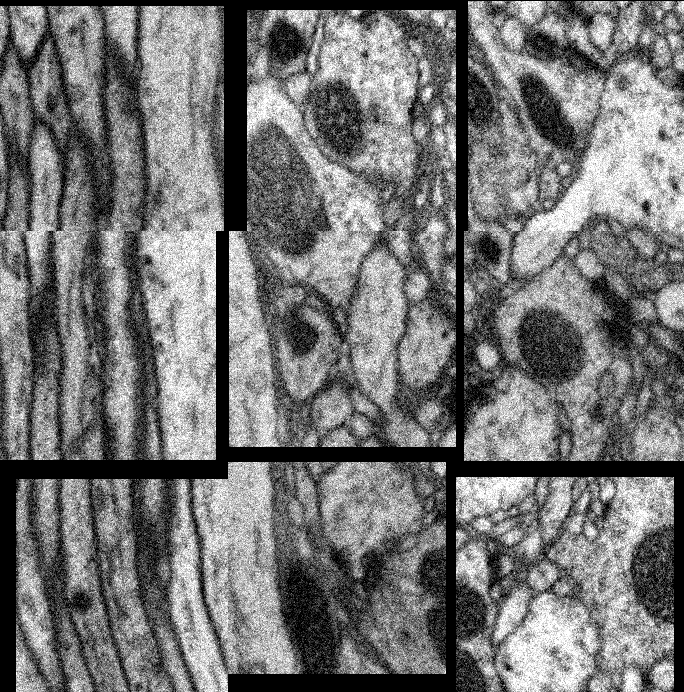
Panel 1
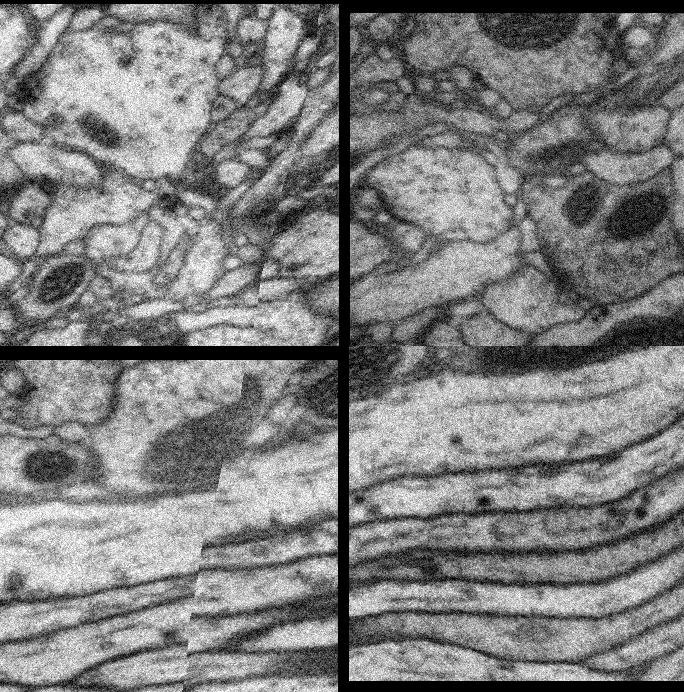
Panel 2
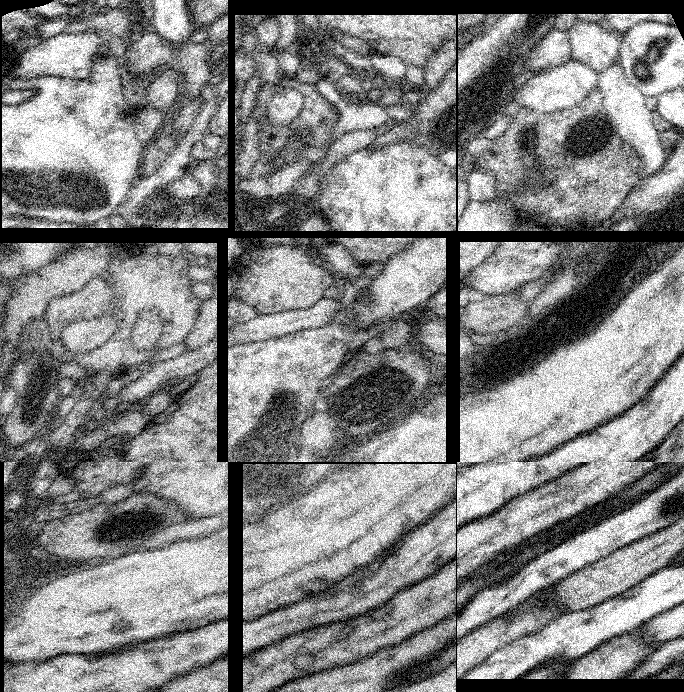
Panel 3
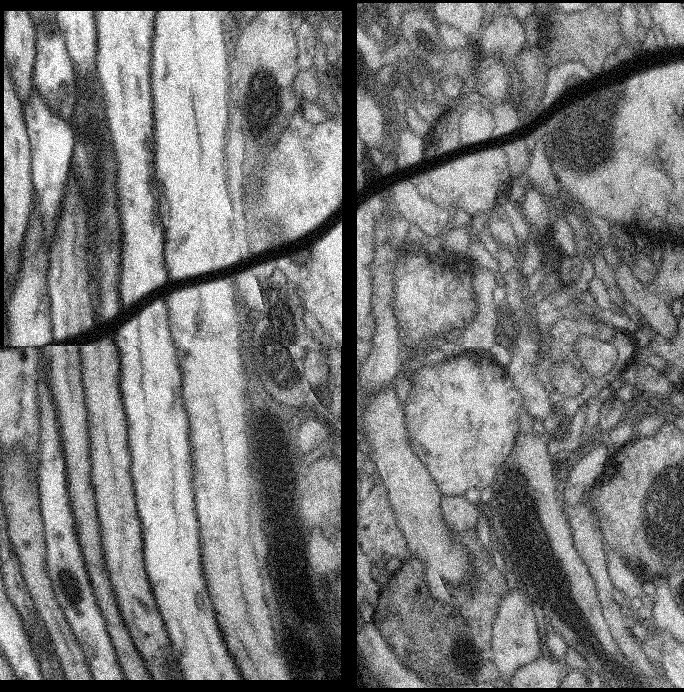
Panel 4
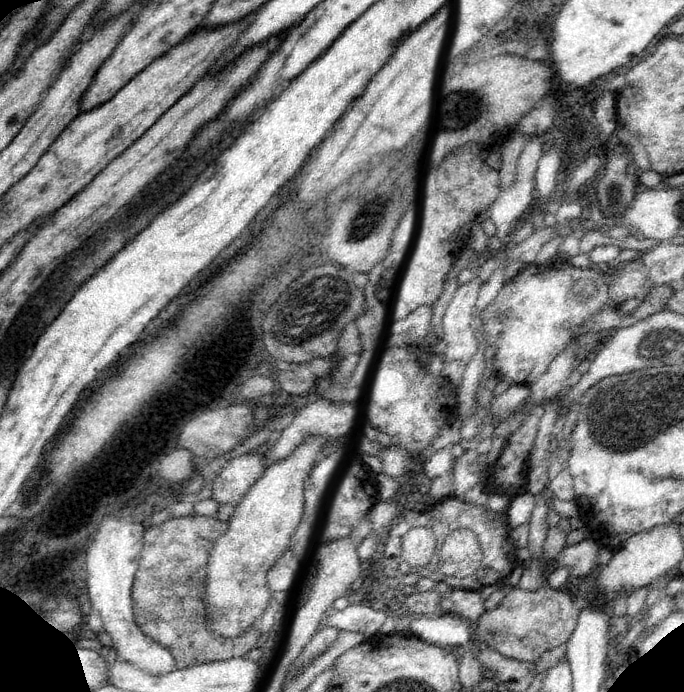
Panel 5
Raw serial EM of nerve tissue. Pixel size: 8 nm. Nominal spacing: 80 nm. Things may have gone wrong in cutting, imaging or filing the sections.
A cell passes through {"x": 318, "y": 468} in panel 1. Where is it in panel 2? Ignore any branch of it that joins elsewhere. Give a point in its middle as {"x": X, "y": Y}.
{"x": 485, "y": 332}

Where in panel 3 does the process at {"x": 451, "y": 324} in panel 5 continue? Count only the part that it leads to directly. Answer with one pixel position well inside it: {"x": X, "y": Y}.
{"x": 212, "y": 313}

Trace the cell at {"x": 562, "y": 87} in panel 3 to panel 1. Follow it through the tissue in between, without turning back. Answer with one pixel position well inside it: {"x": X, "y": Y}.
{"x": 513, "y": 610}

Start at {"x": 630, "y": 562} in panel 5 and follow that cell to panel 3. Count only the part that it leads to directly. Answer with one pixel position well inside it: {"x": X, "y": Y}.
{"x": 69, "y": 55}

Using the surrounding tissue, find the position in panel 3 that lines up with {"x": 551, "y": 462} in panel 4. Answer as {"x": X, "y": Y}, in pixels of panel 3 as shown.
{"x": 399, "y": 109}

